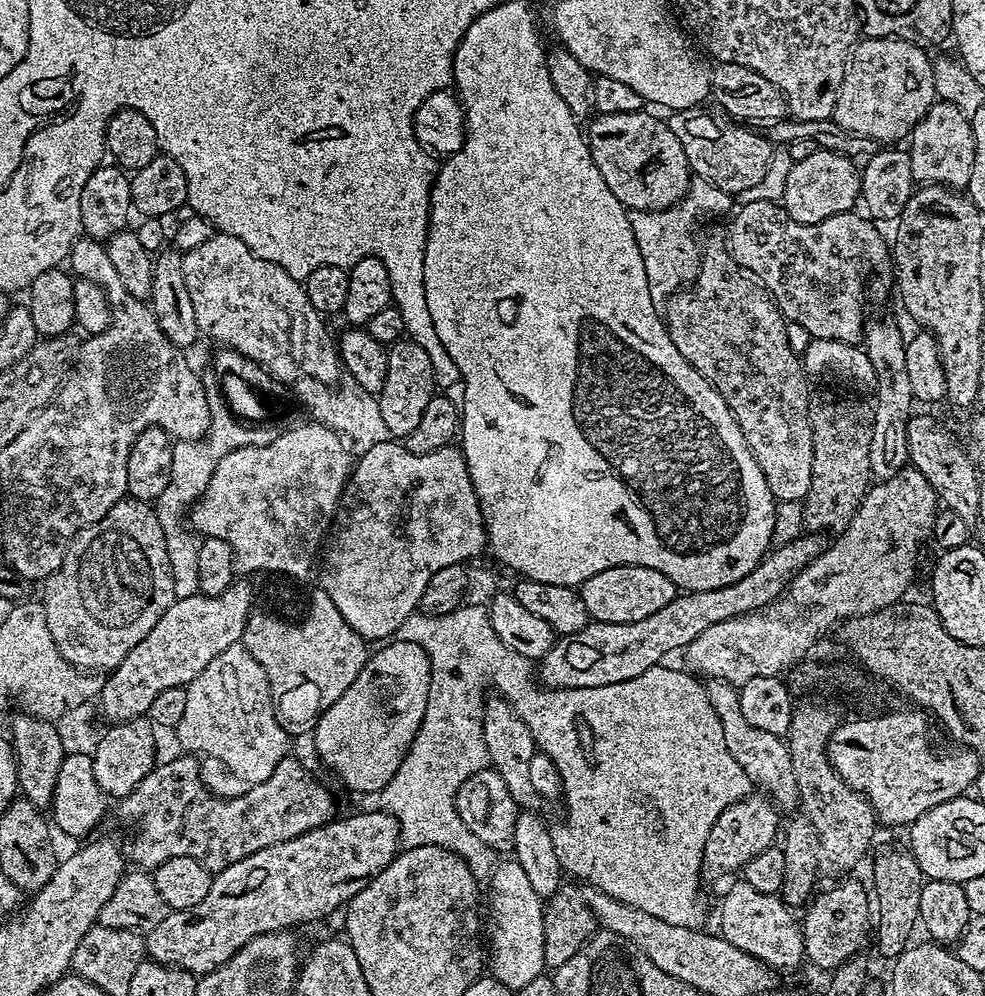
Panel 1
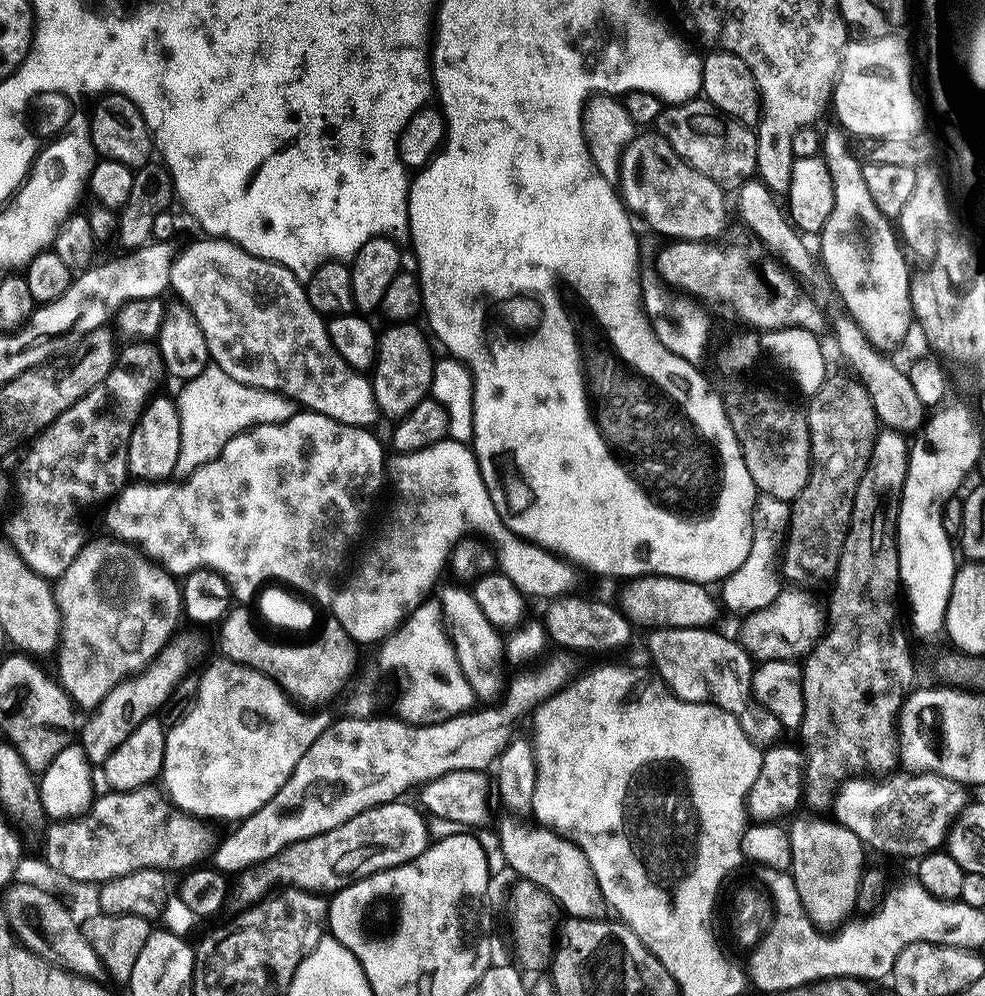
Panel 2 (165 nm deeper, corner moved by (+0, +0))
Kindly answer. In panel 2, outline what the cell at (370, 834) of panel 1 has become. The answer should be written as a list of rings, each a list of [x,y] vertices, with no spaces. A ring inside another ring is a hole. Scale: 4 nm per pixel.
[[[404,803],[379,804],[370,810],[362,810],[362,814],[354,814],[354,818],[342,822],[342,826],[334,826],[334,830],[326,830],[314,838],[299,840],[289,848],[283,848],[275,858],[256,865],[243,877],[245,894],[259,897],[276,883],[313,894],[335,894],[354,880],[418,859],[429,846],[430,828],[427,823],[424,825],[419,807],[411,808]]]

